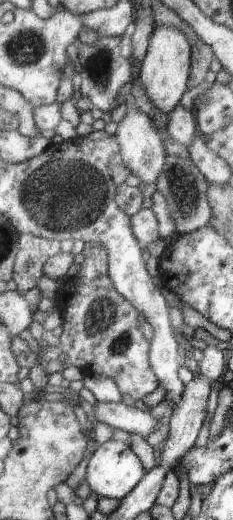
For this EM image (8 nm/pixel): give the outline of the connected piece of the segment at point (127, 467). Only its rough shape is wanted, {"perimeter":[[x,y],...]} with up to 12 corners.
{"perimeter":[[110,439],[88,460],[92,493],[122,500],[146,474],[126,443]]}

